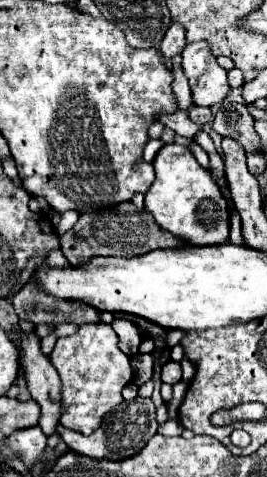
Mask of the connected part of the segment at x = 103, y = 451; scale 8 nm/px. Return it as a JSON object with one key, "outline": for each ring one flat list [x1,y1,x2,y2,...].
{"outline":[[138,396,130,402,122,402,118,408,114,408,114,412,110,412,110,416,106,416,106,420,102,420,100,428,90,436,82,436,80,432,70,432,66,428,58,428,58,432,62,434,68,448,78,454,98,458,98,460,100,458,122,460,122,458,130,458,136,452,140,452,146,446,146,442,156,434,156,428,158,428,158,422,156,422,152,400]]}

